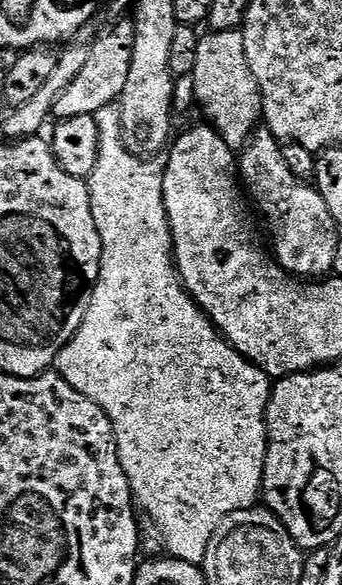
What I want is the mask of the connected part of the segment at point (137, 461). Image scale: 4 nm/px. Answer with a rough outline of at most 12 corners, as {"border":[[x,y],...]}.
{"border":[[108,129],[101,276],[56,370],[198,565],[262,498],[271,376],[185,290]]}

